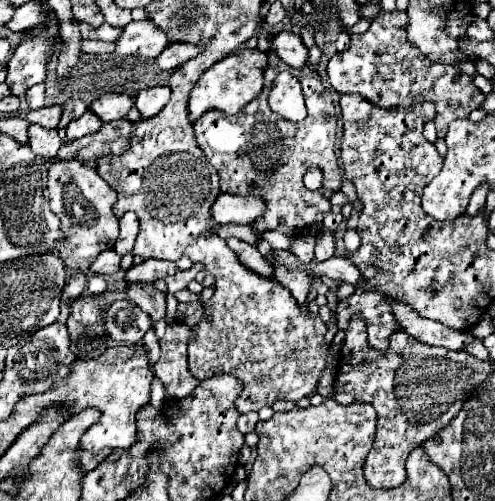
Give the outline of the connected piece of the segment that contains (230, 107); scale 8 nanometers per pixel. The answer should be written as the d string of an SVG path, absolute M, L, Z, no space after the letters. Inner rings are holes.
M243 48L235 54L229 54L221 62L213 64L209 70L205 70L189 96L191 122L195 122L203 112L211 108L223 110L227 114L239 112L247 102L251 102L261 92L265 66L267 66L267 52L259 52L257 48Z

